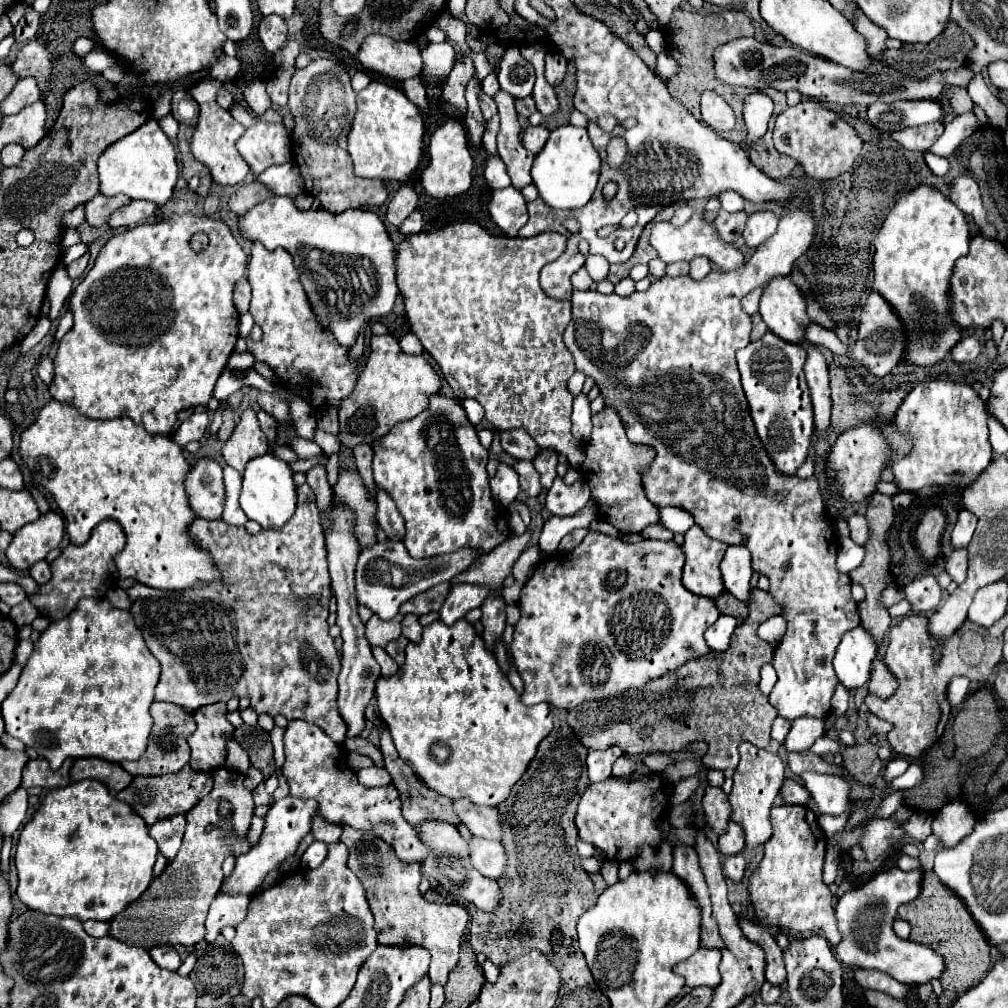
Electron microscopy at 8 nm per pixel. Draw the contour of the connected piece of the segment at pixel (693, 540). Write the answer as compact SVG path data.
M698 525L686 531L682 545L682 551L686 553L682 583L688 591L710 599L716 599L726 591L720 573L720 561L726 547L728 543L708 537Z

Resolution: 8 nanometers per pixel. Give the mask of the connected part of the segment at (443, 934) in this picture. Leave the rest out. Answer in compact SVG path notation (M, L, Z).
M344 827L342 843L350 849L348 867L360 879L366 889L366 899L370 911L376 919L378 943L384 945L420 945L430 953L428 977L432 985L446 985L450 971L456 967L460 945L466 933L468 911L460 905L436 905L422 897L420 885L420 865L404 863L394 855L394 849L382 839L366 831L356 831L354 827Z

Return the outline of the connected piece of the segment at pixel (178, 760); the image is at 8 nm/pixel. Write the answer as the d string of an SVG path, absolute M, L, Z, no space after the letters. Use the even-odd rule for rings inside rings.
M152 703L150 713L154 717L154 727L148 739L148 747L144 755L138 761L122 761L120 765L130 773L130 775L162 775L162 773L176 773L180 771L188 759L190 759L190 747L188 747L188 737L194 733L196 723L194 715L186 709L180 709L180 705L172 703Z

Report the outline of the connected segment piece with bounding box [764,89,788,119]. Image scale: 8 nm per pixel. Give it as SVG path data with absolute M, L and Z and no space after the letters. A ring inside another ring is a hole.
M764 89L764 93L774 101L774 113L772 113L772 119L782 113L788 105L786 105L786 95L782 91L776 91L776 89Z

